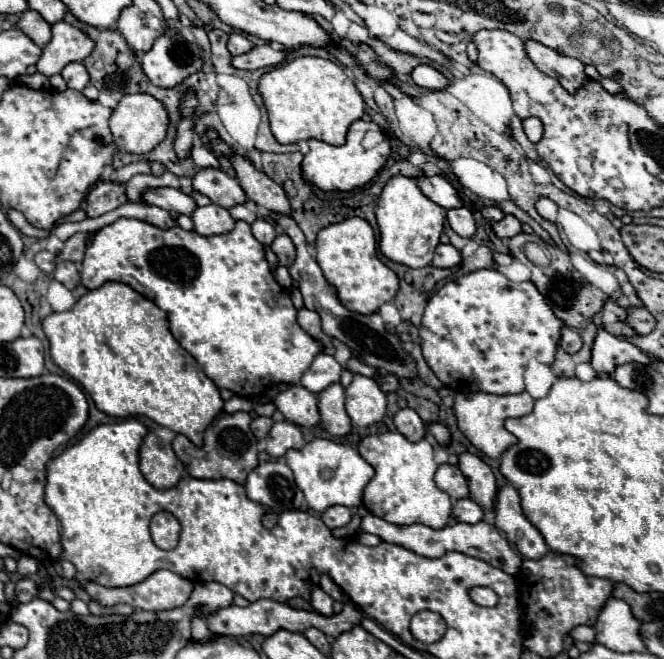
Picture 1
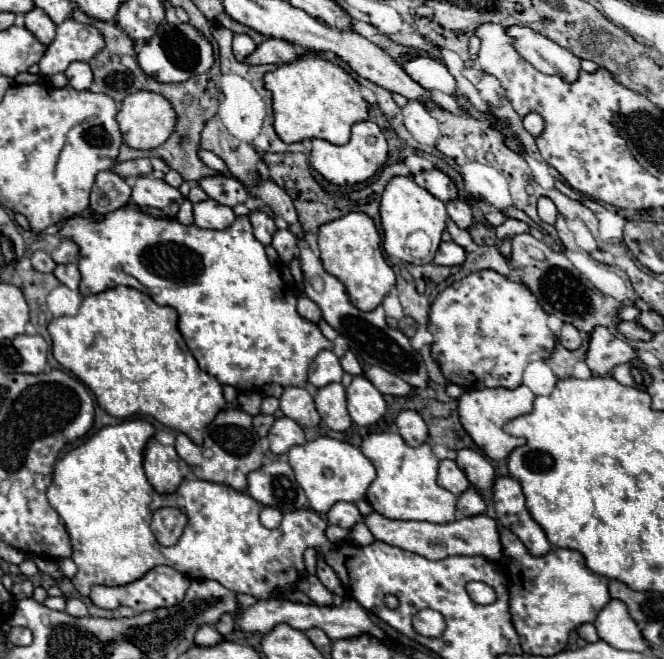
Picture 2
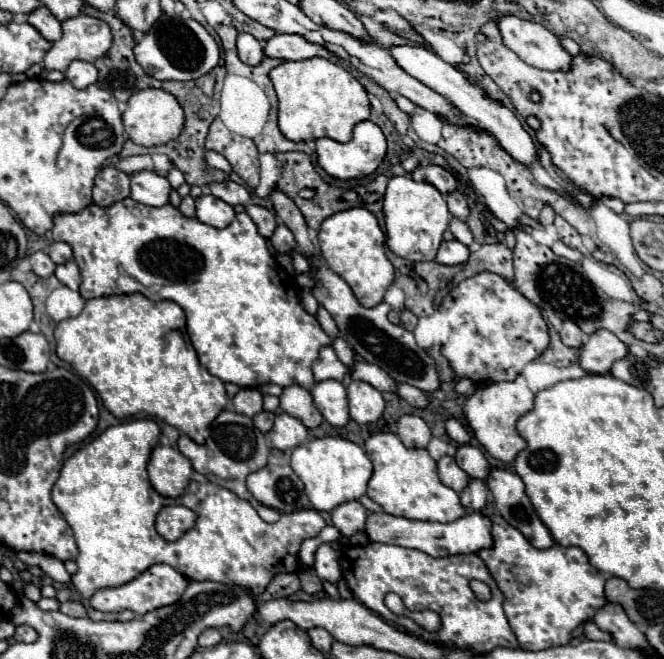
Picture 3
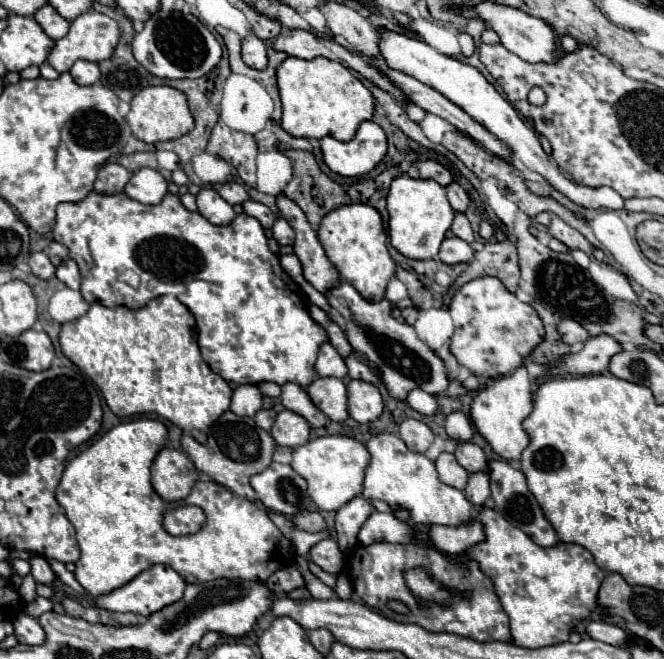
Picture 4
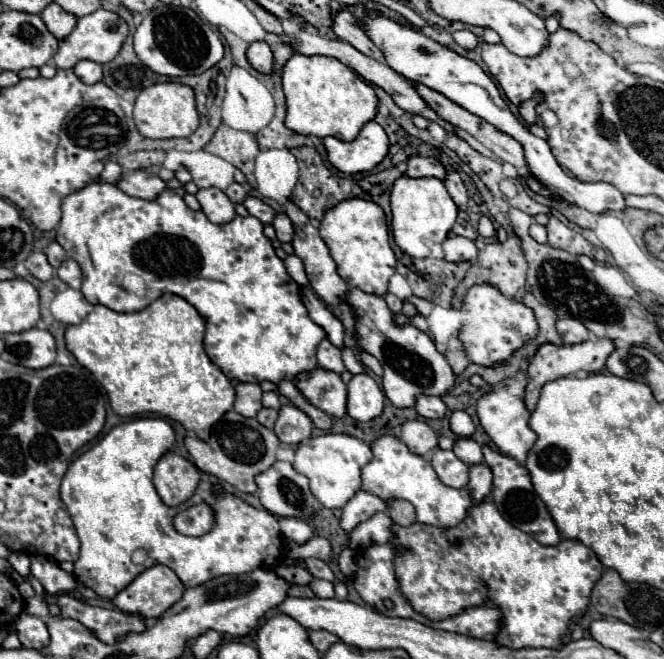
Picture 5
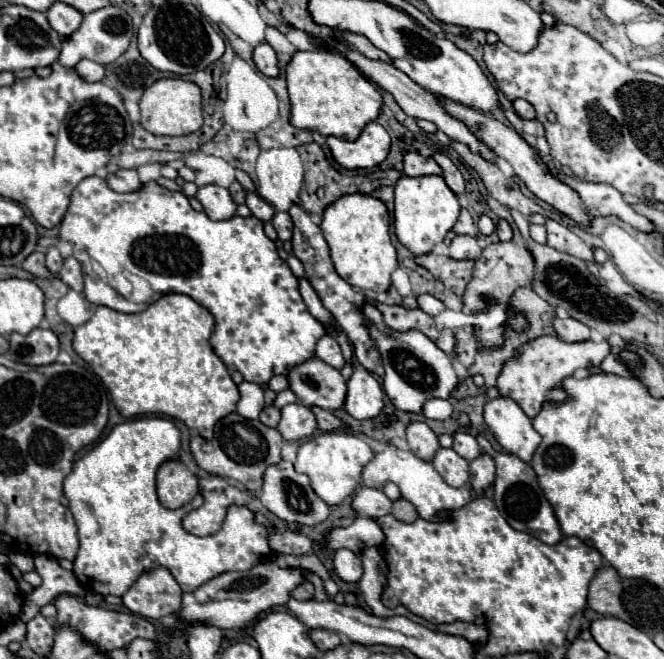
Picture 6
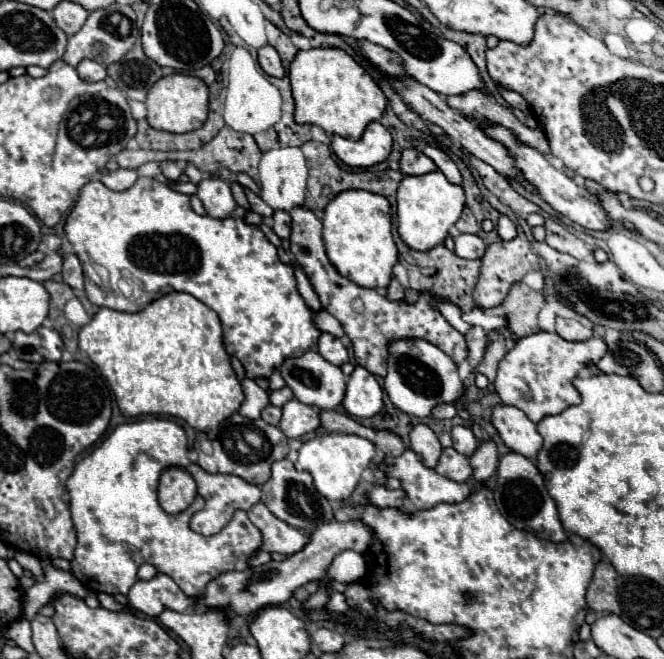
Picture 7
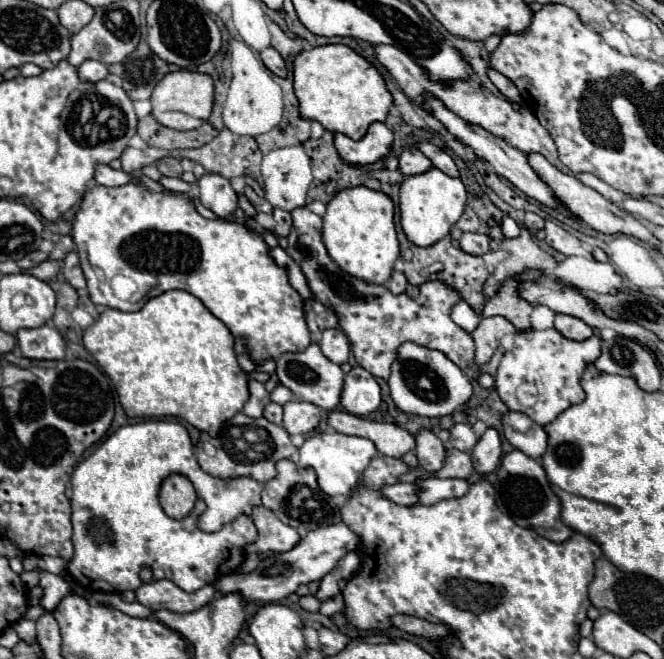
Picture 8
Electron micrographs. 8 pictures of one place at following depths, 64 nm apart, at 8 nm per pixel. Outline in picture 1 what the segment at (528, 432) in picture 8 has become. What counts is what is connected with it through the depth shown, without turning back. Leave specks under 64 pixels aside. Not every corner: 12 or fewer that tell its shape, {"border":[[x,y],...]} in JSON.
{"border":[[458,392],[458,428],[488,458],[518,440],[510,416],[532,412],[534,398]]}

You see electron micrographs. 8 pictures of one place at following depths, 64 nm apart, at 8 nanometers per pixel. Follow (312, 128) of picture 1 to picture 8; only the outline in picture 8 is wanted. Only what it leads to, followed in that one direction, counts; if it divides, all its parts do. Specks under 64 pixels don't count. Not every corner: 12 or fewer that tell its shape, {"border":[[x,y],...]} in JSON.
{"border":[[346,44],[294,60],[300,114],[362,140],[394,98]]}

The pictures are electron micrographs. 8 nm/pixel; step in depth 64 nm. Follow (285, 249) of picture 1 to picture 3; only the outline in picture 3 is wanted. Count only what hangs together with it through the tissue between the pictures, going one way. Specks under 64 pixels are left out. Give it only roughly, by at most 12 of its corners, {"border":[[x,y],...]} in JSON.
{"border":[[278,224],[272,246],[290,254],[296,246],[294,234],[286,224]]}

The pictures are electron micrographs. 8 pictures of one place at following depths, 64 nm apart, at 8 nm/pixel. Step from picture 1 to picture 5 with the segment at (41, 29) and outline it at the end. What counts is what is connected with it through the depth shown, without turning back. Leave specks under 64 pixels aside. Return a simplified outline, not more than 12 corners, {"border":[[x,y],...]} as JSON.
{"border":[[56,2],[40,14],[48,30],[62,40],[76,28],[76,16]]}

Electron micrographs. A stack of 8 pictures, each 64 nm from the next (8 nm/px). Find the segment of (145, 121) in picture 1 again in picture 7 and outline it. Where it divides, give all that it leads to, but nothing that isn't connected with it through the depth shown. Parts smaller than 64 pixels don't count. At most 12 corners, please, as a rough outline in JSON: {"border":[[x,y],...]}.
{"border":[[186,74],[160,78],[146,96],[156,130],[198,130],[208,86]]}

